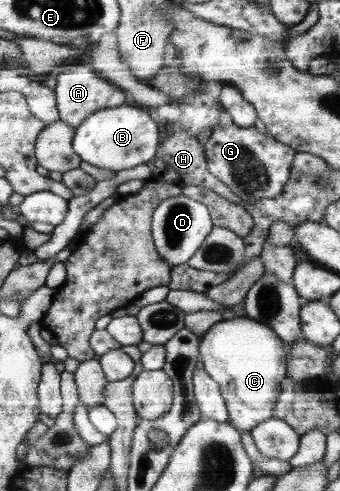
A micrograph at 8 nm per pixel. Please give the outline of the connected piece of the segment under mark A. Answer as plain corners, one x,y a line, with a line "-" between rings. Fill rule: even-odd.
66,64
58,71
55,97
59,120
79,128
91,114
103,108
114,108
124,104
124,92
118,86
108,84
106,79
98,78
88,64

